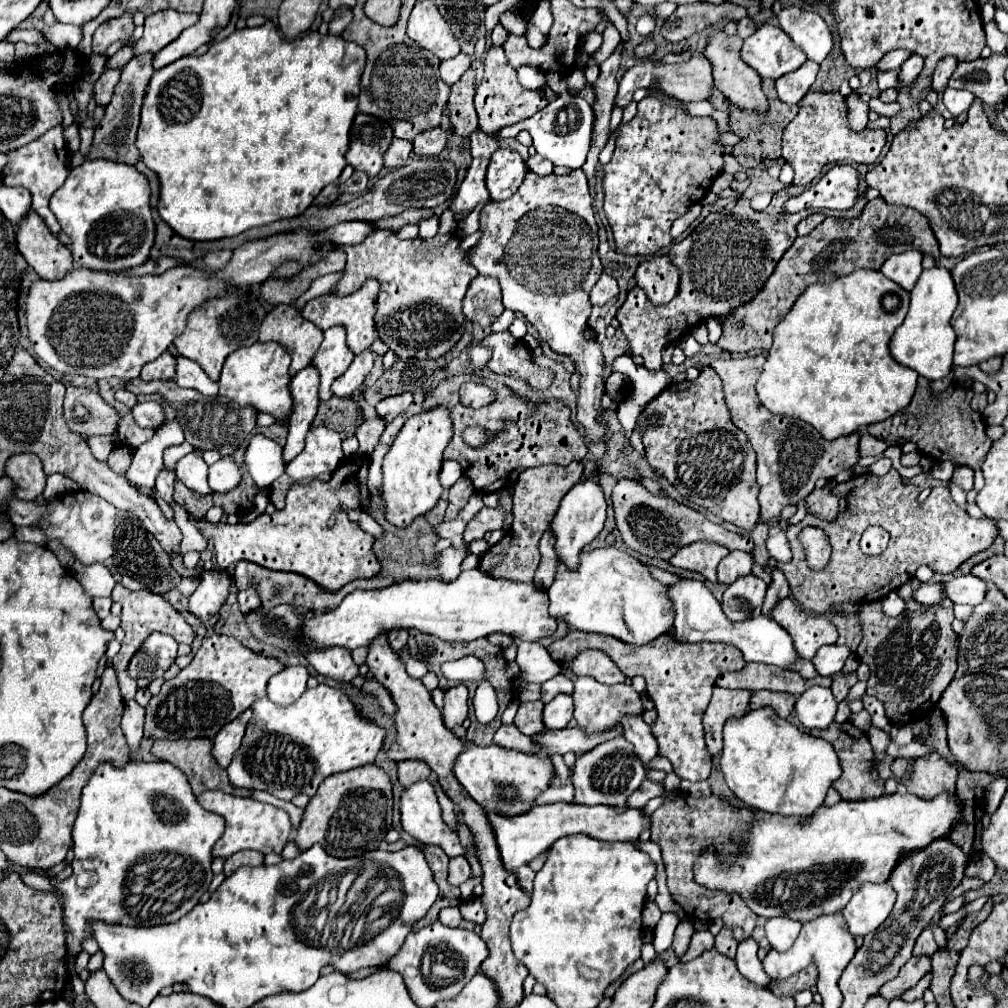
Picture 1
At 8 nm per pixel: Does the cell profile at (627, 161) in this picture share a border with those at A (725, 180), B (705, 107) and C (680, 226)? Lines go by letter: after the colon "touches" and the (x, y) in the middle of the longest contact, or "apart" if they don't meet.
A: touches (714, 179)
B: touches (693, 115)
C: touches (679, 217)

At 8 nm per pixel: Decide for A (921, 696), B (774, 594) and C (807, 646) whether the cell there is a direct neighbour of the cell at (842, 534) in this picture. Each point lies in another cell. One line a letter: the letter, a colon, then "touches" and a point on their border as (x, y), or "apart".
A: touches (871, 601)
B: touches (786, 579)
C: touches (804, 608)

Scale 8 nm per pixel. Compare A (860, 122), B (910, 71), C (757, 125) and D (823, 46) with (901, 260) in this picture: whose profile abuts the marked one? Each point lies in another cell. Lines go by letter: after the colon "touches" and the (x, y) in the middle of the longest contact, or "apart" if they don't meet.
A: apart
B: apart
C: apart
D: apart

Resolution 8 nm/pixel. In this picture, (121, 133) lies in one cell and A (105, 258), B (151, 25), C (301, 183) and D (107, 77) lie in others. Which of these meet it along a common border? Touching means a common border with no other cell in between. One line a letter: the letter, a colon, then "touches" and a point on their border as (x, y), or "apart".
A: touches (104, 159)
B: touches (143, 53)
C: touches (139, 115)
D: touches (114, 88)

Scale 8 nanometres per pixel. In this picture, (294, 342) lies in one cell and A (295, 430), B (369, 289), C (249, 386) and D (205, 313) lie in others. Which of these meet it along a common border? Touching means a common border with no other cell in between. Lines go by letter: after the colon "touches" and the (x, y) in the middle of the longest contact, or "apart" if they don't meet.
A: touches (301, 369)
B: touches (311, 322)
C: touches (282, 347)
D: touches (261, 323)

